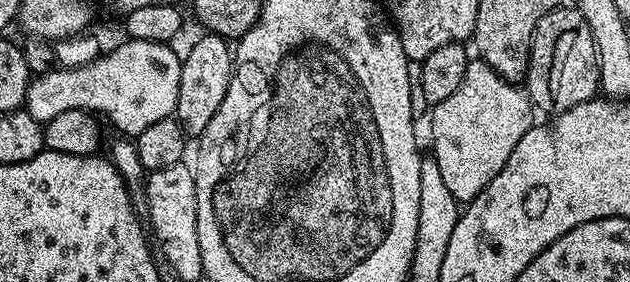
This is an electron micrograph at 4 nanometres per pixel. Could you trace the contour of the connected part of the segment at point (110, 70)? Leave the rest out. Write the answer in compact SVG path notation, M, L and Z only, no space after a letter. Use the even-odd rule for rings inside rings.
M126 39L125 44L118 48L106 51L93 60L90 64L81 65L78 68L54 67L51 72L42 72L34 75L25 91L23 108L29 112L31 118L42 126L51 118L64 114L67 110L84 110L90 114L102 112L115 127L118 133L129 138L136 138L147 126L152 126L163 118L173 116L177 110L179 98L179 74L181 73L182 57L172 52L169 44L159 42L143 42L142 40Z

